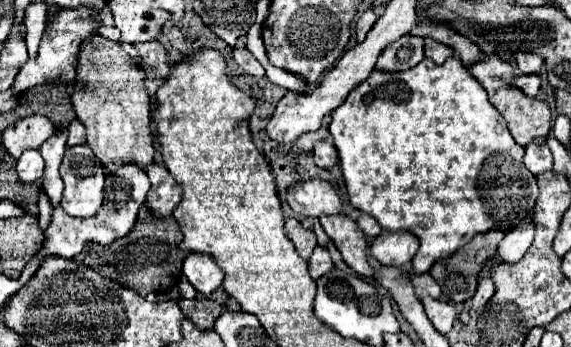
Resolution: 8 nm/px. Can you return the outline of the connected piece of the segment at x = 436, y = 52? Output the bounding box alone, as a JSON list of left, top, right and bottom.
[424,38,452,66]

